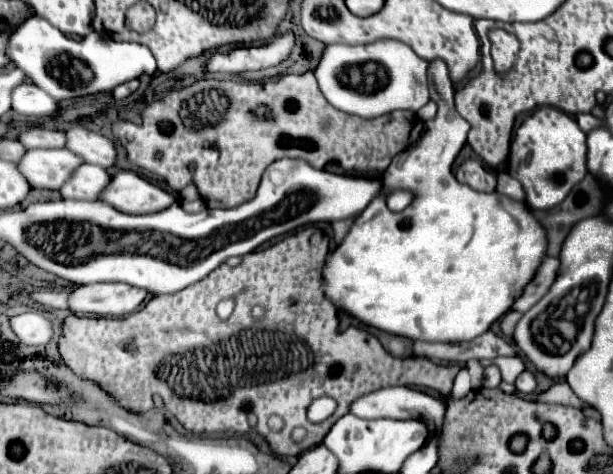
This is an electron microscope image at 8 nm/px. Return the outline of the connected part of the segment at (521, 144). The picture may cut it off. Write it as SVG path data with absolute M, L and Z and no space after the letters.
M539 107L515 131L507 159L507 173L523 185L525 203L531 209L551 209L559 205L573 185L587 175L585 159L585 133L579 129L575 117L561 113L561 109L555 107Z

